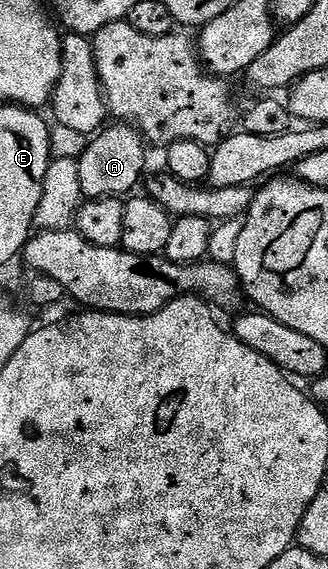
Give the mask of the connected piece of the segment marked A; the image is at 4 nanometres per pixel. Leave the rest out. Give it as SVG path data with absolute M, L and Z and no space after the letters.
M118 122L113 126L117 127L106 126L92 136L91 141L86 142L85 152L77 160L79 165L79 189L86 200L121 199L128 196L130 193L136 192L133 190L136 189L137 182L140 181L141 174L145 171L145 147L147 148L145 136L137 128L130 127L127 123Z

